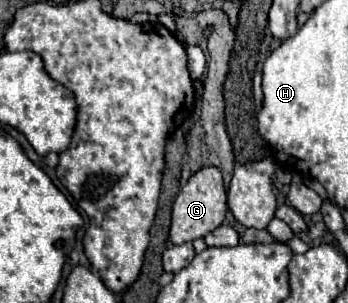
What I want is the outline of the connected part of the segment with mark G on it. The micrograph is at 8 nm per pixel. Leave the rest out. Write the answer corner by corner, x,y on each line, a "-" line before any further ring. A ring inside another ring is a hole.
205,166
191,176
191,180
181,188
179,196
175,198
169,238
173,244
185,244
203,238
207,232
221,226
225,214
227,214
227,192
221,178
221,170
215,166

